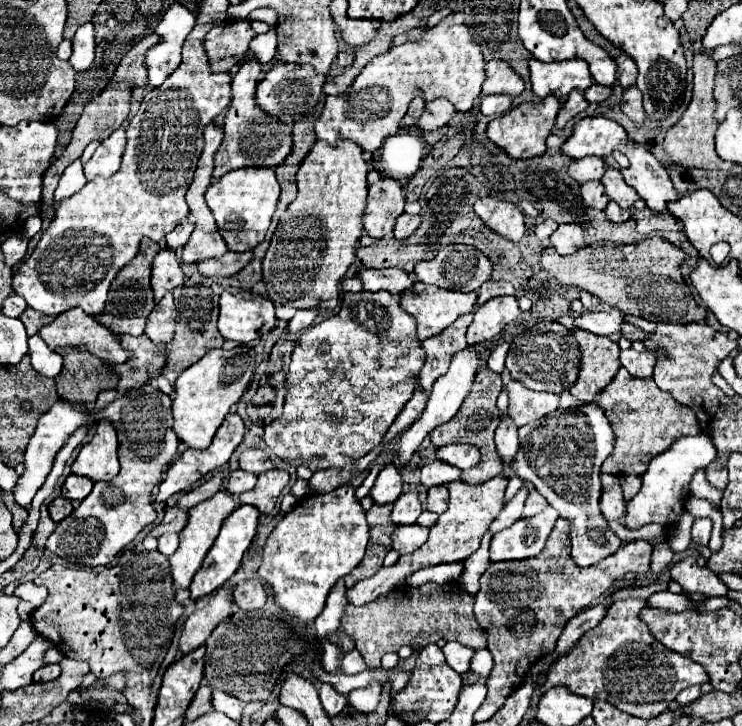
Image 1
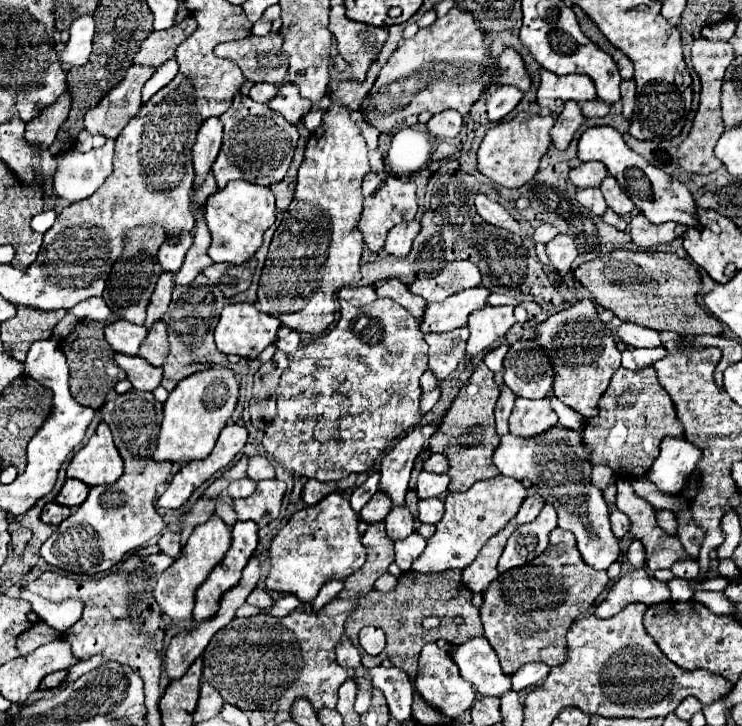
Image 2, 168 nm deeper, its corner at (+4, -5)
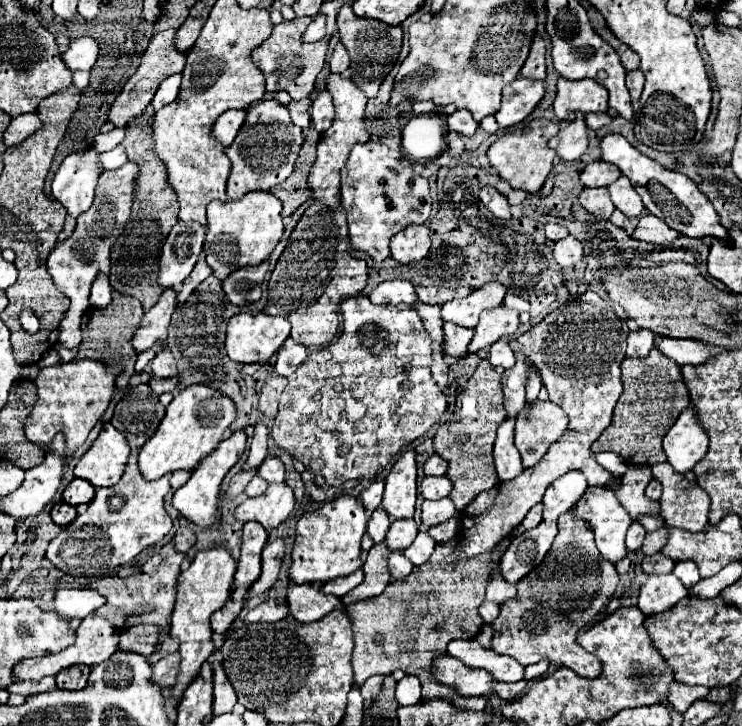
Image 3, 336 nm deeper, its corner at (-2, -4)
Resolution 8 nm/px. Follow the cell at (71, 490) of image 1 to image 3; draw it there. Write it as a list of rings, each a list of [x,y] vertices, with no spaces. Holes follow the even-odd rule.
[[[74,479],[62,493],[62,499],[66,503],[72,503],[72,505],[80,505],[80,503],[90,503],[94,499],[94,493],[96,489],[86,483],[84,479]]]

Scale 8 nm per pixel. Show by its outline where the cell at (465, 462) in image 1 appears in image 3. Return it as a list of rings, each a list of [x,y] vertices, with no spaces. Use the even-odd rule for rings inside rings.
[[[430,455],[428,457],[428,461],[424,463],[424,473],[426,475],[434,475],[434,477],[440,477],[440,475],[444,475],[446,473],[446,469],[448,469],[448,463],[440,457],[440,455]]]

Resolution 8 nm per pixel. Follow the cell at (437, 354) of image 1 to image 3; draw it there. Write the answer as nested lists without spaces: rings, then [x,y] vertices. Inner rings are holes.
[[[444,323],[444,335],[446,335],[444,353],[450,357],[464,357],[466,347],[472,341],[472,329],[456,323]]]

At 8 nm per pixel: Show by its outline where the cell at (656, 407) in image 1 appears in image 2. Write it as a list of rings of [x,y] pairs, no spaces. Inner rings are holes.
[[[618,368],[610,380],[608,390],[600,396],[598,400],[598,414],[586,420],[582,438],[584,442],[590,446],[592,450],[592,458],[590,462],[594,466],[608,466],[612,468],[618,476],[628,476],[628,478],[640,478],[648,472],[648,468],[652,466],[652,462],[656,460],[658,452],[660,452],[660,442],[666,436],[676,436],[682,438],[684,436],[684,428],[676,416],[674,404],[670,400],[670,396],[664,392],[664,388],[658,384],[654,368],[642,368],[642,370],[626,370],[626,368]]]

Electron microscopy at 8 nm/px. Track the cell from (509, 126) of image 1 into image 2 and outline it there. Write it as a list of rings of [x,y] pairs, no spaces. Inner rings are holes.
[[[520,112],[512,120],[492,126],[478,148],[478,170],[496,184],[506,188],[518,188],[526,184],[538,172],[540,158],[546,154],[550,146],[552,126],[554,126],[552,114],[526,114],[526,112]]]

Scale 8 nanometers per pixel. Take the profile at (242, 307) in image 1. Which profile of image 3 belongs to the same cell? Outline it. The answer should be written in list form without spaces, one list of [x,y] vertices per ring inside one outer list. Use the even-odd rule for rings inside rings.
[[[264,311],[260,313],[238,313],[230,319],[226,329],[226,351],[236,363],[264,363],[268,361],[288,339],[290,323],[282,317],[272,317]]]

